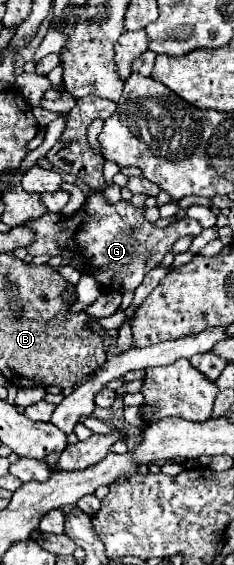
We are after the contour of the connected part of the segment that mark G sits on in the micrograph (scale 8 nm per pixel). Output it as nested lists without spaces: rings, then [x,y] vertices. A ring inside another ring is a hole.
[[[92,193],[86,197],[84,205],[70,217],[62,213],[46,213],[40,219],[26,221],[36,233],[32,245],[26,247],[28,255],[60,255],[62,259],[80,257],[86,259],[82,263],[82,273],[92,275],[102,289],[112,291],[134,291],[146,277],[146,273],[158,267],[164,255],[172,249],[172,245],[186,235],[200,235],[202,227],[196,219],[184,217],[176,225],[168,229],[160,229],[144,217],[146,207],[134,207],[130,201],[122,199],[118,203],[108,203],[102,193]]]

